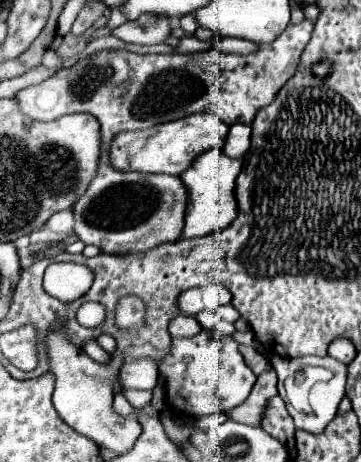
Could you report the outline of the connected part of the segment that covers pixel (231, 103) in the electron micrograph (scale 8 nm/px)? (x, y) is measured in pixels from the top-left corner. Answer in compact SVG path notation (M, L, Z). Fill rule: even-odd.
M302 21L296 27L288 27L276 41L260 45L258 53L252 55L228 55L220 49L210 49L192 55L136 55L128 51L98 51L92 57L76 63L74 67L62 69L46 81L26 87L16 93L20 109L24 115L36 121L54 121L66 113L90 113L100 123L102 147L110 147L110 141L120 131L148 129L158 123L176 121L192 113L212 113L224 123L252 123L256 111L276 97L276 91L296 73L300 55L310 41L312 21Z

